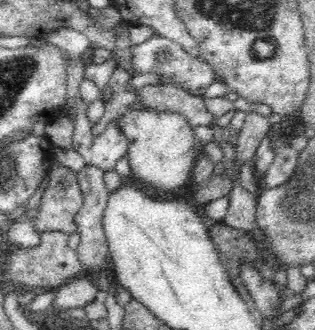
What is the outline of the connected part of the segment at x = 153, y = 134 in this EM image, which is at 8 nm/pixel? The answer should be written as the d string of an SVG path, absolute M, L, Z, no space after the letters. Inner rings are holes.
M130 110L118 118L118 128L122 128L128 140L127 157L134 179L144 188L170 192L182 186L190 177L194 162L196 136L193 127L176 112L157 112L156 110Z

